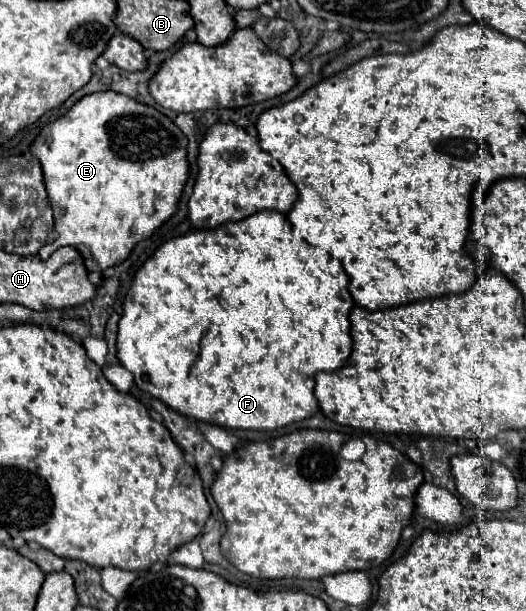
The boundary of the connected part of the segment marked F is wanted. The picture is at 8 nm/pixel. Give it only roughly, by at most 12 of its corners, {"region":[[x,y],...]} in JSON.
{"region":[[254,213],[136,271],[118,361],[230,429],[312,417],[340,259]]}

